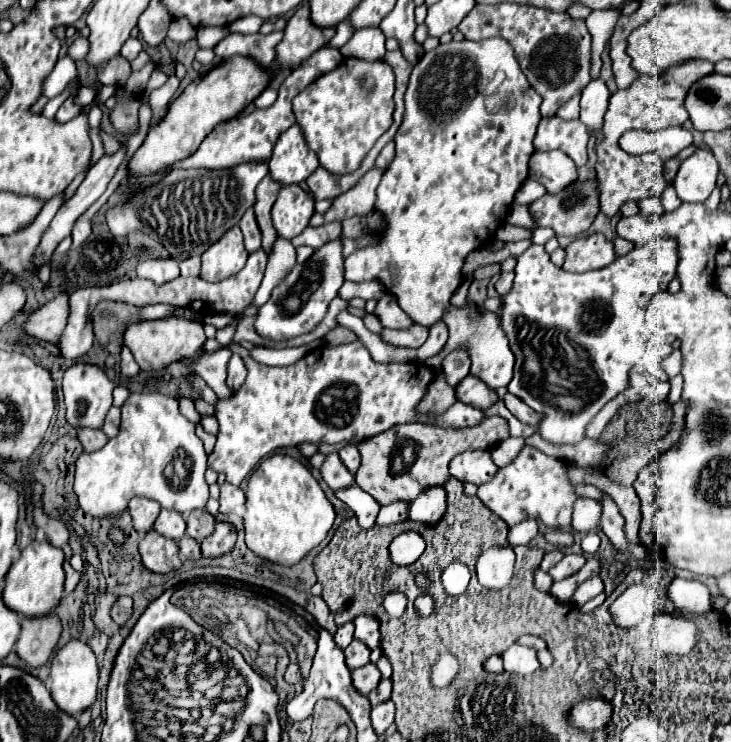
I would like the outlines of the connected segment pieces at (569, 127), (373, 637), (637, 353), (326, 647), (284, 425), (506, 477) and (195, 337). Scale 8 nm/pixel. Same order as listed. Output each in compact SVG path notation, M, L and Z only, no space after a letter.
M559 116L541 118L535 150L563 150L577 168L587 164L587 142L589 132L581 120L561 120Z
M357 616L355 624L355 638L365 642L371 650L379 648L379 640L381 640L381 632L379 632L379 620L375 620L375 616Z
M663 238L663 240L651 240L651 242L647 242L645 246L637 246L637 248L633 248L629 254L625 254L625 256L621 256L621 258L617 258L613 264L609 264L609 266L605 266L605 268L599 268L599 270L589 270L589 272L567 272L567 270L563 270L563 268L559 268L559 266L555 266L553 262L551 262L551 258L549 258L549 254L545 252L545 248L543 246L531 246L529 250L525 250L521 256L517 256L517 266L515 266L515 284L513 284L513 288L511 288L511 292L507 294L507 296L503 296L503 312L501 312L501 328L505 330L505 334L507 334L507 338L509 338L509 346L511 346L511 350L513 350L513 354L515 354L515 364L517 364L517 368L515 368L515 374L513 374L513 380L509 382L509 392L511 394L515 394L515 396L519 396L525 404L529 404L535 412L539 412L543 418L541 418L541 422L539 422L539 434L543 436L543 440L547 440L547 442L551 442L551 444L579 444L581 440L585 440L585 430L587 430L587 426L589 426L589 422L593 420L593 416L609 402L609 400L613 400L617 394L621 394L627 386L629 386L629 373L631 369L636 365L636 364L642 364L642 371L646 375L650 375L653 380L649 386L647 386L647 396L645 398L650 398L650 401L654 403L659 403L665 400L661 400L659 398L659 382L667 382L669 384L669 381L660 381L656 379L655 374L653 373L654 371L656 372L662 372L664 371L661 367L661 362L663 358L666 358L671 352L672 352L672 346L670 346L669 343L667 343L667 332L665 332L665 328L663 326L659 325L653 325L649 324L650 322L646 322L645 320L645 312L647 310L647 304L649 304L649 300L651 300L651 296L655 296L657 292L661 292L664 290L667 290L667 286L669 286L669 282L675 278L675 270L677 270L677 264L679 264L679 250L677 250L677 246L679 244L675 244L675 238Z
M317 626L317 632L319 632L319 648L317 648L317 654L313 658L311 674L305 679L301 675L303 691L298 695L298 721L312 715L313 706L319 698L333 698L333 700L339 700L343 704L343 700L347 700L347 696L355 696L355 704L359 704L359 692L351 684L351 670L347 668L347 664L343 660L343 650L339 650L331 632L327 632L325 628L319 628L319 626Z
M361 340L341 346L319 346L291 366L261 364L251 358L249 350L243 346L240 350L236 343L229 348L245 360L249 376L239 392L229 400L217 402L215 416L219 420L219 434L215 450L209 456L209 466L223 472L233 486L239 486L261 458L283 446L367 440L403 422L427 422L453 428L481 422L481 410L463 402L455 402L447 414L439 418L415 416L415 406L432 382L433 371L414 362L379 364Z
M525 444L509 466L499 468L493 480L477 490L477 496L509 526L515 526L527 518L535 518L543 520L543 524L549 528L569 528L573 504L577 500L575 484L569 480L569 468L569 462L547 456L541 450Z
M165 318L165 320L155 320L155 322L141 322L133 324L127 328L123 336L125 346L131 348L137 364L143 370L159 370L169 366L171 362L177 362L183 356L191 356L201 350L205 342L205 332L203 324L195 320L185 320L185 318Z

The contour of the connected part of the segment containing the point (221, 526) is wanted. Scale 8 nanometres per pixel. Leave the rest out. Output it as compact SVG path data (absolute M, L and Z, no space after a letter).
M217 522L215 532L201 542L201 554L221 556L225 552L231 552L235 546L235 540L237 540L237 530L229 522Z

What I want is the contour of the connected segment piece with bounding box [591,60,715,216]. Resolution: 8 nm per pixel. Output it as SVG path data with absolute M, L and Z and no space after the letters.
M685 60L683 64L675 64L675 68L669 68L663 72L663 76L639 76L629 88L617 90L609 98L609 108L603 118L603 126L597 132L591 132L591 136L601 136L597 144L597 182L599 182L599 194L601 194L601 210L607 216L615 216L623 202L627 200L641 200L649 196L661 196L663 188L667 186L667 180L663 176L663 160L657 154L641 154L633 156L621 150L619 138L627 130L661 130L669 126L683 126L687 120L687 112L683 108L685 94L689 86L711 74L715 64L709 60Z

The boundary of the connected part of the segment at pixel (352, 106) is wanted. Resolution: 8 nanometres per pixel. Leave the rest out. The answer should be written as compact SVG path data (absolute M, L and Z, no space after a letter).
M345 58L335 70L311 82L293 100L293 112L319 162L333 174L353 172L381 134L393 124L395 74L383 60Z

